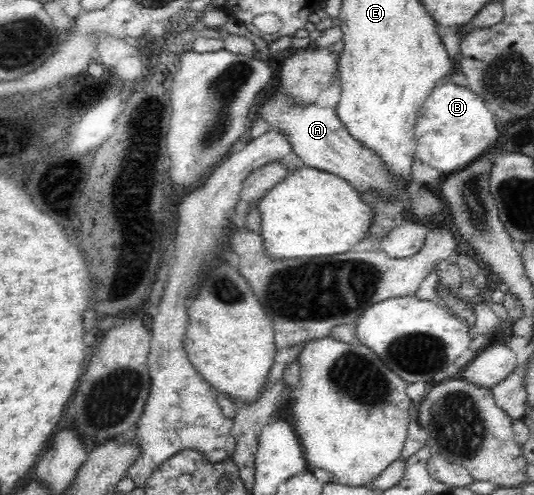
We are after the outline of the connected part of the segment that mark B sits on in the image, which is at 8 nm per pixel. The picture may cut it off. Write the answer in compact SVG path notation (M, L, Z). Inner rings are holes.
M448 81L438 84L425 99L414 128L416 159L450 175L469 166L495 144L497 125L484 99L468 87Z

